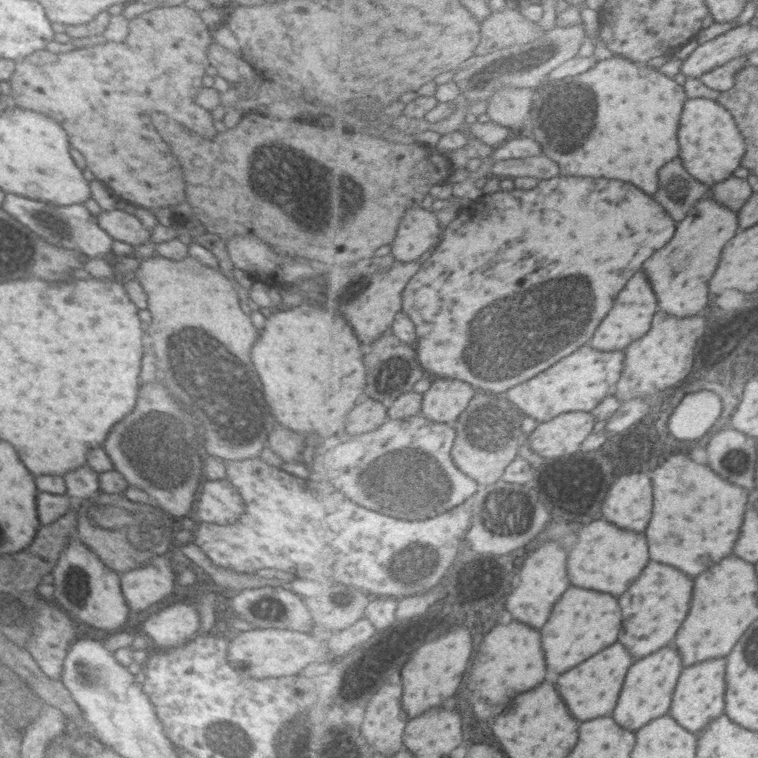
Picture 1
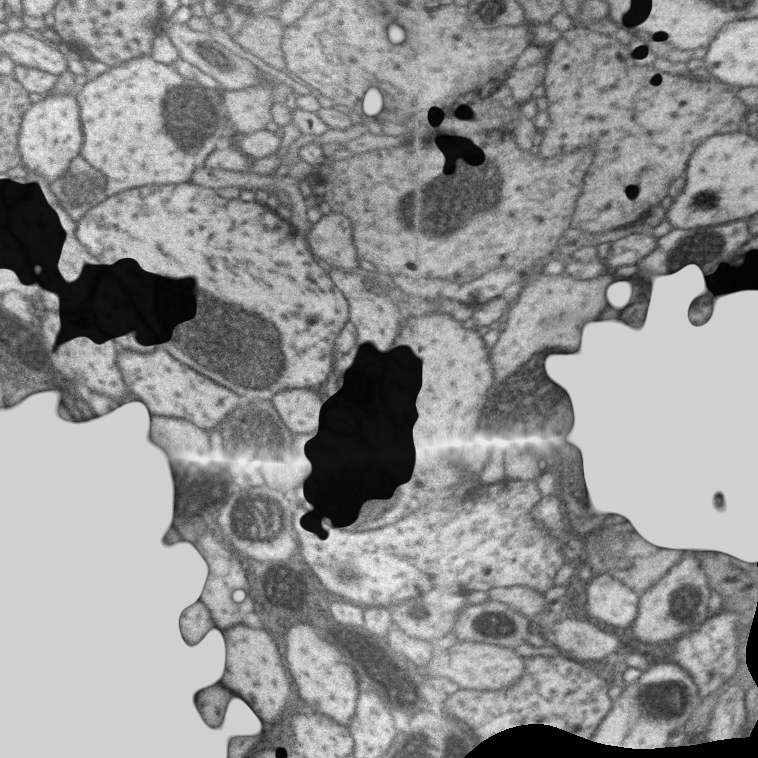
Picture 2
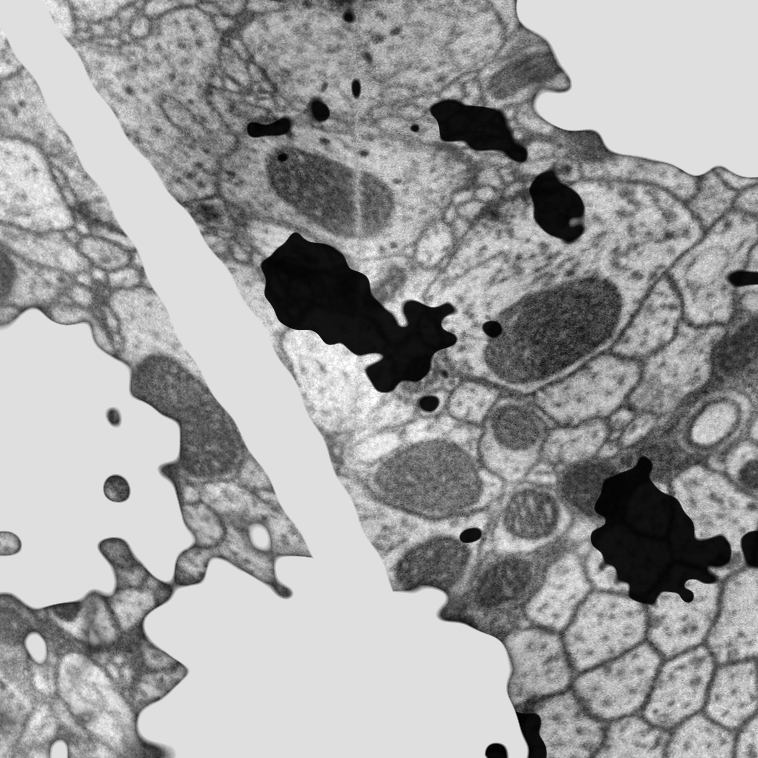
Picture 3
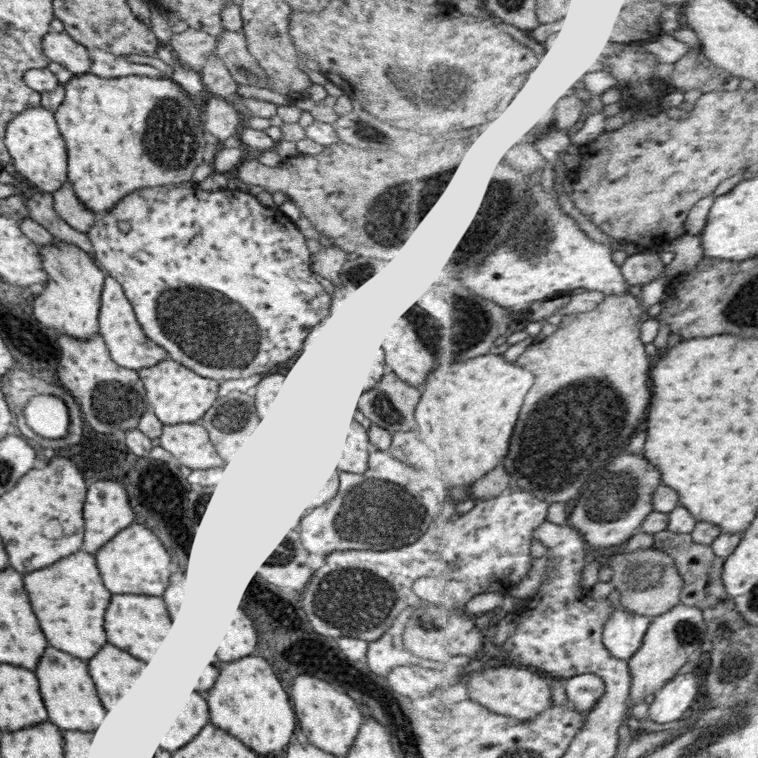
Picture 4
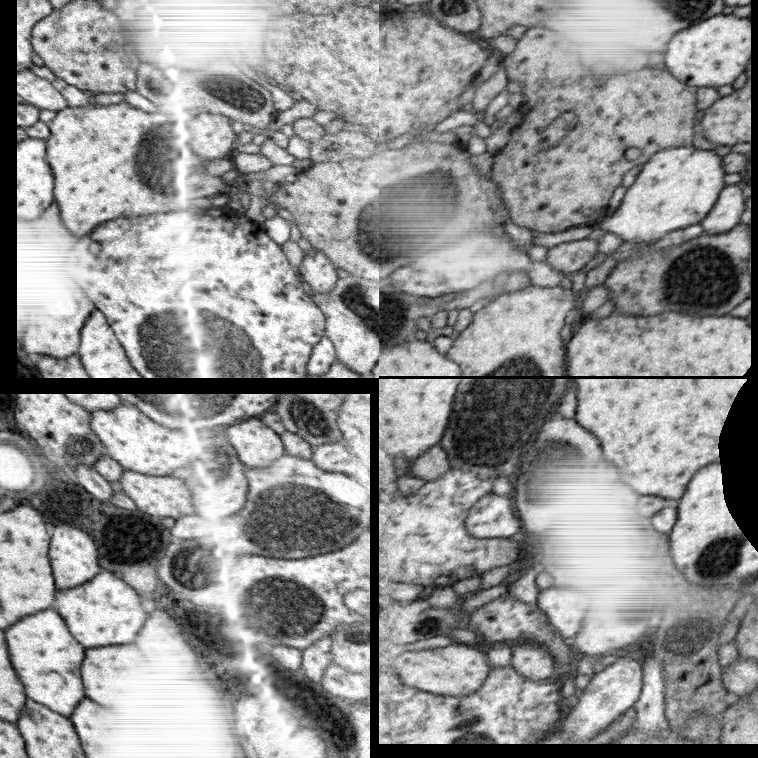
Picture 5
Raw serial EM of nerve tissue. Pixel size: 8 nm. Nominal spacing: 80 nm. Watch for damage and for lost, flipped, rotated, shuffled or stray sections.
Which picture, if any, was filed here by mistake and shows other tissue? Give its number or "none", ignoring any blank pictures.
none

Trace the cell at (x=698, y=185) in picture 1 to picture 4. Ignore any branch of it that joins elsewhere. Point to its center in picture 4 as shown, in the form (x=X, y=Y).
(x=65, y=205)

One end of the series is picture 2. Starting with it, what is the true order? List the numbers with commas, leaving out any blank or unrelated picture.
2, 1, 3, 5, 4

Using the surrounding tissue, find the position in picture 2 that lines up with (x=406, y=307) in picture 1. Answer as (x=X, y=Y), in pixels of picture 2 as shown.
(x=342, y=321)

